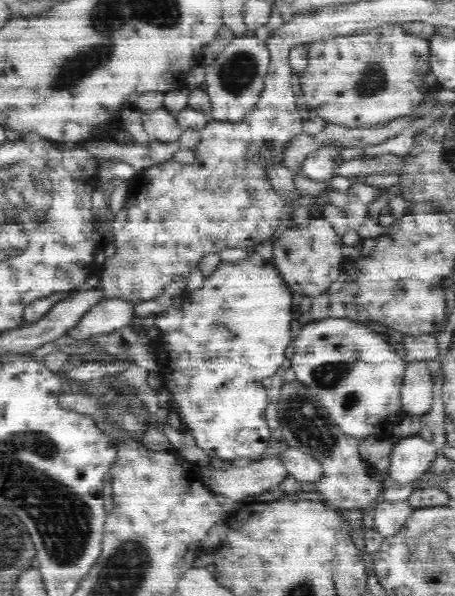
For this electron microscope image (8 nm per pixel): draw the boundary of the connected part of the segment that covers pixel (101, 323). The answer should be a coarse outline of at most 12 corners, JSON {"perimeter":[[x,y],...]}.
{"perimeter":[[119,297],[89,309],[66,337],[87,337],[125,327],[137,320]]}

